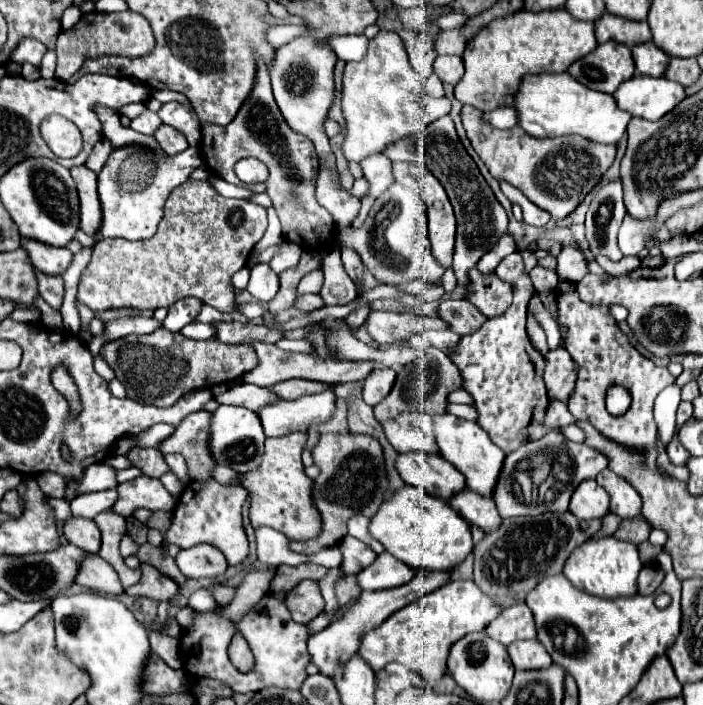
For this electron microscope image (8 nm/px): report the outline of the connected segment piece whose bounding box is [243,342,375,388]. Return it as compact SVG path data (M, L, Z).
M255 342L253 344L257 356L259 356L259 366L251 372L247 372L243 378L249 384L257 384L257 386L273 386L285 380L293 380L293 378L305 378L305 380L319 380L319 382L327 382L327 384L345 384L345 382L353 382L353 380L363 380L371 374L371 370L375 368L373 362L333 362L331 358L327 360L319 360L311 354L299 354L299 352L283 352L279 350L275 344L265 344L265 342Z

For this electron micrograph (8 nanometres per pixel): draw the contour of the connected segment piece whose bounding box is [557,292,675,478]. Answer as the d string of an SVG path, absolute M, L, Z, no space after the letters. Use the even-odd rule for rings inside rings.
M559 294L559 322L567 326L567 352L579 364L579 380L575 394L569 398L569 412L577 420L587 420L597 428L605 438L613 440L619 446L625 446L641 456L645 456L645 466L651 466L653 472L669 478L667 472L657 468L657 428L653 422L653 400L655 396L675 378L667 368L661 368L641 356L625 334L617 328L617 322L609 314L607 306L591 306L579 300L573 294ZM611 386L623 386L631 394L631 408L623 416L611 416L605 410L605 394Z

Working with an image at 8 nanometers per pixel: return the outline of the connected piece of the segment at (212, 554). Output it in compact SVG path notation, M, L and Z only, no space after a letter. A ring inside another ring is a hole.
M199 544L189 550L181 550L175 562L187 578L195 578L195 580L215 578L215 576L225 574L227 570L227 560L211 544Z

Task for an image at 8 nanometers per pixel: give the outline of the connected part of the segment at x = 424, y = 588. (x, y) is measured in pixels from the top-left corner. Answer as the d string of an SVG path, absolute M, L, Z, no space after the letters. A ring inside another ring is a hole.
M417 570L413 580L403 584L403 586L397 586L397 588L391 588L391 590L383 590L383 592L361 592L357 604L353 604L351 610L341 620L333 622L325 630L321 630L321 632L317 632L317 634L313 634L309 638L307 648L309 648L311 664L315 664L321 674L333 676L335 670L359 650L359 638L361 638L363 632L371 630L377 624L381 624L385 618L391 616L391 612L407 606L409 602L415 602L415 600L423 598L423 594L429 594L429 592L439 588L439 586L443 586L445 580L447 580L447 572L428 573L426 570Z

